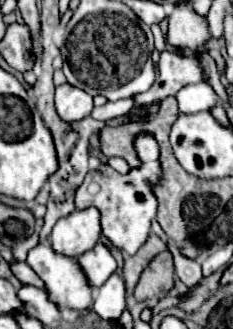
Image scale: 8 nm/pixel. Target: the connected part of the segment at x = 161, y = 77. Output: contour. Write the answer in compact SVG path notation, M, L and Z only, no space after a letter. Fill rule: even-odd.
M162 52L158 62L158 78L148 92L136 96L136 106L146 108L152 106L166 96L174 96L182 86L196 84L204 80L204 68L200 66L200 58L178 56L172 52Z

